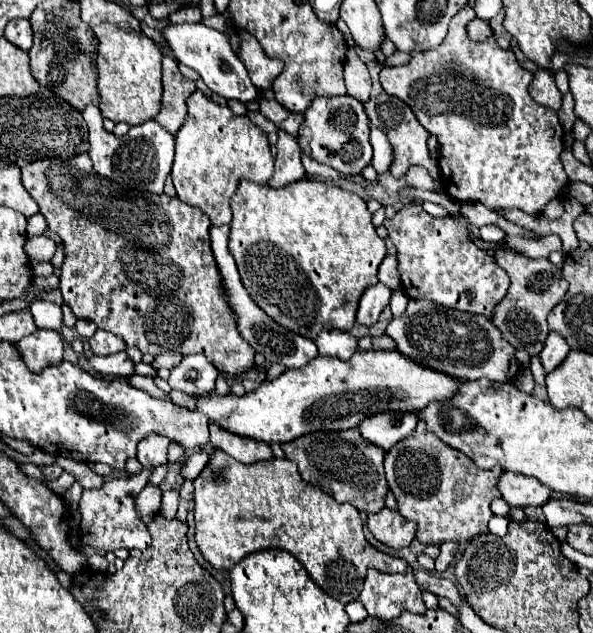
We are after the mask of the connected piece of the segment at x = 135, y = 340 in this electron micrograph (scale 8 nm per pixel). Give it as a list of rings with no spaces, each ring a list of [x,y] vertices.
[[[87,154],[83,156],[75,156],[69,160],[35,160],[31,164],[27,164],[25,168],[21,168],[23,172],[23,186],[29,190],[29,194],[37,200],[41,214],[47,220],[47,228],[51,232],[57,232],[59,238],[65,244],[65,262],[61,268],[61,292],[63,292],[63,300],[65,304],[71,308],[71,312],[77,318],[83,320],[91,320],[95,322],[101,330],[113,332],[117,336],[121,336],[125,340],[127,346],[135,346],[141,352],[149,352],[153,356],[157,354],[165,354],[165,352],[177,352],[177,354],[205,354],[211,364],[221,372],[227,374],[229,378],[233,376],[241,376],[245,370],[249,370],[253,366],[253,348],[241,338],[237,326],[235,326],[235,316],[231,312],[231,308],[227,306],[223,294],[221,294],[221,286],[219,286],[219,270],[213,258],[213,252],[209,248],[209,218],[195,206],[189,206],[185,202],[181,202],[177,196],[169,198],[167,194],[151,194],[151,192],[137,192],[137,190],[125,190],[119,184],[113,184],[107,178],[101,178],[97,172],[93,172],[93,164],[89,160]]]

